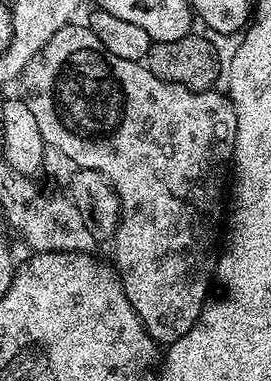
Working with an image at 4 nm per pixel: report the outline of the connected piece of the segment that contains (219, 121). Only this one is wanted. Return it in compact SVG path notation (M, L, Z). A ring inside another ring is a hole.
M68 23L65 27L61 27L61 31L57 31L57 35L53 35L53 39L49 39L49 43L45 43L45 47L41 47L41 51L37 55L33 55L33 59L24 67L21 78L21 86L23 85L21 97L27 102L29 111L33 111L33 116L37 118L37 127L41 127L44 146L51 148L52 145L53 148L59 149L61 156L68 157L72 161L72 166L99 171L101 175L105 175L105 179L109 179L109 183L117 191L119 226L113 238L115 272L118 273L125 295L129 299L133 311L137 311L145 331L160 346L166 347L177 339L181 339L181 335L185 335L185 331L189 331L193 327L193 323L197 323L213 289L215 267L221 252L221 226L225 221L223 188L226 185L228 188L229 170L232 168L235 155L237 115L231 98L222 92L194 93L191 89L181 87L177 83L165 83L165 79L157 79L157 75L153 75L153 71L149 71L144 62L121 59L119 56L113 55L101 44L101 39L97 39L97 35L93 35L93 31L87 28L86 24L75 24Z

